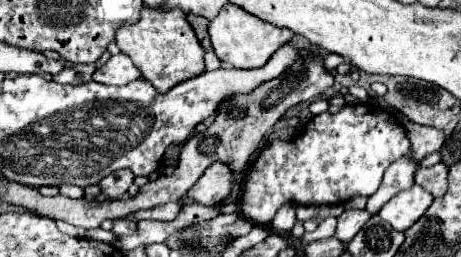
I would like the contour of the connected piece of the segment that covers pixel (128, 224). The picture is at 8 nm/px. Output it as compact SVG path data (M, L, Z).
M112 219L112 231L116 235L130 235L136 231L136 223L132 219Z

